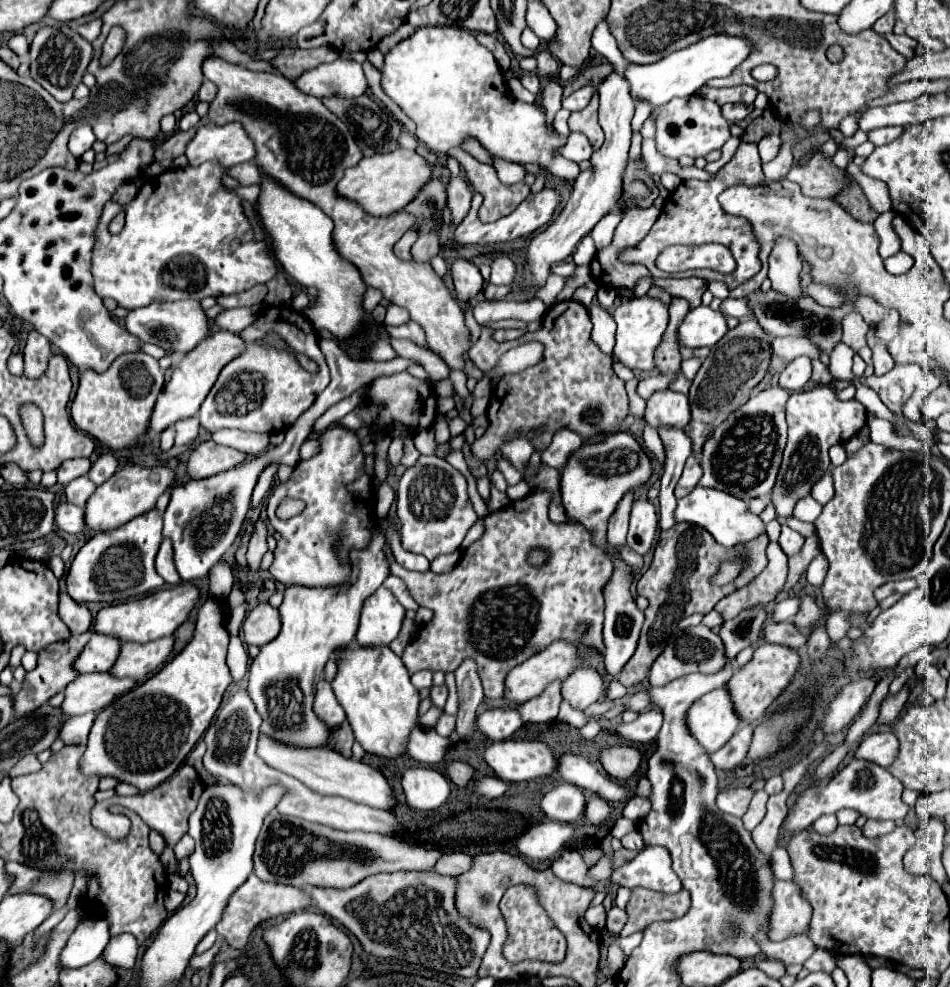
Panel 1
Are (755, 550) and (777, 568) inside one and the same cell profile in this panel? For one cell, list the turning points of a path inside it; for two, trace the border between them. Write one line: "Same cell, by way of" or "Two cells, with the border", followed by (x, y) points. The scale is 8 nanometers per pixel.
Two cells, with the border (715, 609), (719, 600), (729, 596), (735, 590), (746, 586), (765, 569), (765, 566), (768, 564), (766, 549), (770, 541)

